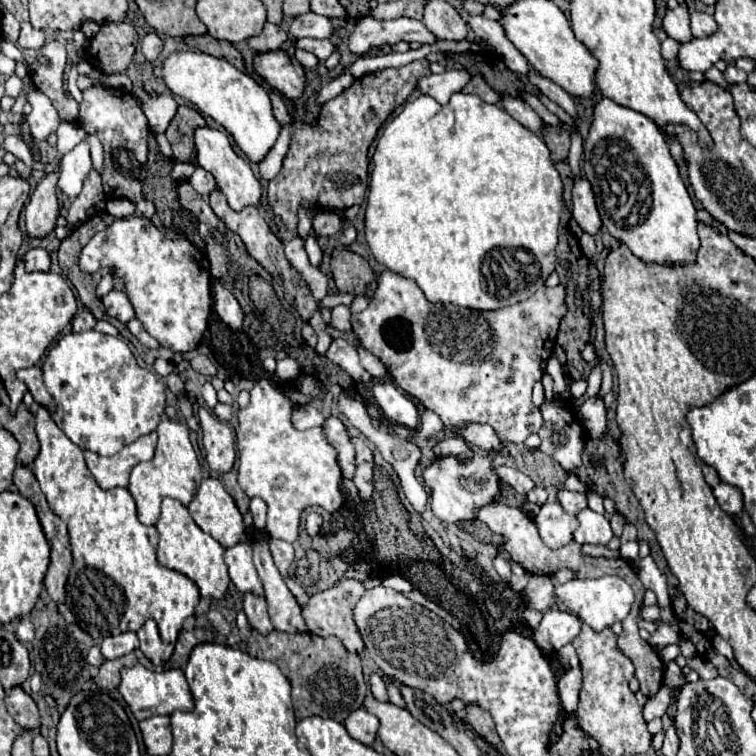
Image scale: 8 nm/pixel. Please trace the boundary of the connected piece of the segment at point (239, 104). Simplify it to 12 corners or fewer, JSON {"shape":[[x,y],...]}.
{"shape":[[198,49],[154,69],[260,163],[280,125],[268,93]]}

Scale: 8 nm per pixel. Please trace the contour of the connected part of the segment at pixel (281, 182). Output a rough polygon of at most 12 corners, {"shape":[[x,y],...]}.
{"shape":[[428,59],[356,79],[302,125],[268,183],[274,213],[348,209],[368,147]]}

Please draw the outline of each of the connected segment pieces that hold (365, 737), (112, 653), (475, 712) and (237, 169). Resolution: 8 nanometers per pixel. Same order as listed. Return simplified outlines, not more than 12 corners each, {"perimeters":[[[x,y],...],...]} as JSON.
{"perimeters":[[[364,707],[344,727],[356,741],[372,745],[380,721]],[[134,631],[102,641],[102,655],[118,659],[138,649]],[[468,705],[468,723],[498,751],[502,751],[494,721],[480,705]],[[196,129],[196,163],[234,211],[258,205],[262,185],[224,131]]]}

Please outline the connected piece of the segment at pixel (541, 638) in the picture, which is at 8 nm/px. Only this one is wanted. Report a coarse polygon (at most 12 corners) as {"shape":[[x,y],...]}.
{"shape":[[560,609],[544,613],[534,641],[560,651],[580,633],[580,619]]}

